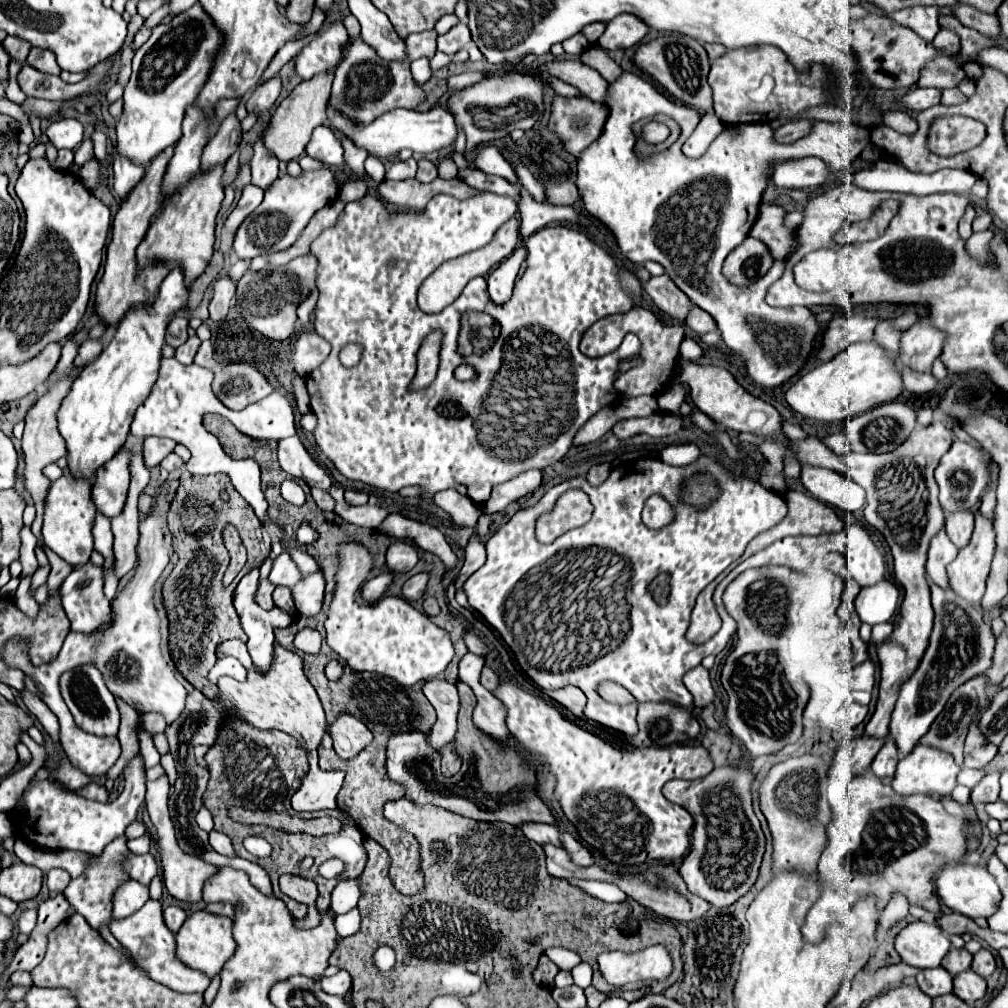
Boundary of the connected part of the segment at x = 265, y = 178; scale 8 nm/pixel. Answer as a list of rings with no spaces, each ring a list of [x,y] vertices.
[[[261,140],[255,144],[255,154],[251,158],[251,174],[253,184],[267,190],[277,180],[277,158],[271,156],[271,152],[261,144]]]

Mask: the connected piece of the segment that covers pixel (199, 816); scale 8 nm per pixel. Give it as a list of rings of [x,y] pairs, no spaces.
[[[201,808],[196,813],[195,821],[201,830],[205,830],[205,832],[211,832],[213,830],[213,818],[211,818],[211,814],[205,808]]]

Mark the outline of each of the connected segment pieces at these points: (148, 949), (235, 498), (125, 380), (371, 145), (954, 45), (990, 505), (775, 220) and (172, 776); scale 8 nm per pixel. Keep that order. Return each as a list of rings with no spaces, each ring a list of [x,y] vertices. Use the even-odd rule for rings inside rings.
[[[149,900],[139,912],[127,916],[127,920],[117,920],[111,924],[111,934],[123,944],[123,948],[131,954],[133,962],[147,972],[147,976],[175,992],[199,992],[203,994],[209,986],[211,980],[203,976],[201,972],[191,972],[185,964],[179,964],[175,956],[175,936],[171,930],[165,928],[163,914],[161,914],[161,902],[159,900]]]
[[[185,472],[179,478],[179,486],[173,494],[167,514],[169,532],[173,536],[173,548],[179,556],[177,566],[163,584],[163,598],[169,616],[169,648],[183,678],[207,696],[215,696],[215,686],[207,686],[207,674],[215,662],[215,648],[231,638],[247,642],[247,634],[241,628],[239,616],[233,606],[233,588],[223,586],[223,574],[229,566],[227,548],[221,532],[225,524],[233,524],[241,534],[241,542],[247,548],[247,564],[241,570],[247,574],[259,568],[271,552],[271,536],[259,524],[253,508],[233,488],[227,474],[193,476]],[[221,492],[229,494],[229,500],[221,500]]]
[[[179,262],[173,264],[171,272],[165,276],[165,280],[159,286],[159,292],[151,304],[135,304],[129,308],[129,312],[123,316],[123,320],[115,328],[115,336],[109,342],[109,346],[101,352],[99,358],[91,360],[91,364],[85,364],[79,378],[73,382],[71,392],[65,396],[61,410],[59,410],[59,432],[67,442],[69,452],[69,470],[73,476],[93,478],[95,470],[109,462],[115,452],[125,444],[129,426],[133,422],[137,406],[149,396],[157,376],[159,376],[159,364],[163,358],[163,346],[165,346],[165,334],[167,326],[171,322],[171,316],[175,316],[179,310],[187,306],[189,298],[189,286],[185,282],[183,266]]]
[[[435,106],[429,112],[417,112],[417,110],[405,110],[405,108],[395,108],[385,112],[383,116],[377,116],[373,122],[369,124],[361,124],[355,122],[353,118],[345,116],[343,112],[333,110],[331,118],[329,118],[329,126],[337,132],[341,132],[343,136],[347,136],[355,146],[365,148],[371,156],[377,158],[391,158],[393,154],[401,152],[403,148],[413,150],[419,156],[425,156],[433,150],[441,150],[447,148],[455,142],[457,138],[457,130],[455,130],[455,120],[453,114],[443,108],[443,106]]]
[[[941,28],[933,40],[937,48],[943,48],[947,52],[959,52],[961,50],[961,40],[959,36],[945,36],[945,28]]]
[[[989,490],[987,494],[983,494],[983,500],[981,500],[981,506],[979,506],[979,512],[993,520],[995,518],[995,506],[997,506],[997,496],[995,496],[995,490]]]
[[[761,204],[759,216],[749,230],[749,236],[759,238],[767,244],[773,258],[785,260],[799,248],[799,240],[795,236],[795,228],[785,226],[787,210],[777,204]]]
[[[168,751],[167,754],[161,756],[160,764],[168,776],[170,785],[173,786],[177,779],[177,770],[175,761],[170,751]]]

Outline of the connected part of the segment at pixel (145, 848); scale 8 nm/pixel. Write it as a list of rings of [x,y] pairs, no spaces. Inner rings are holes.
[[[143,834],[143,836],[137,838],[137,840],[129,840],[127,846],[129,846],[135,854],[145,854],[145,852],[149,852],[149,848],[151,848],[151,836],[149,836],[149,834]]]

